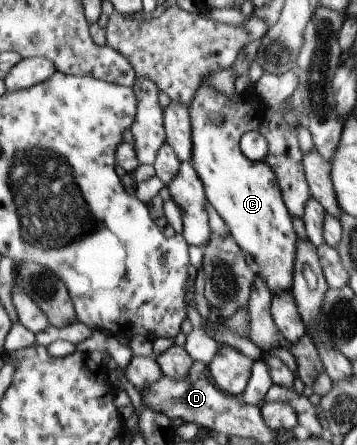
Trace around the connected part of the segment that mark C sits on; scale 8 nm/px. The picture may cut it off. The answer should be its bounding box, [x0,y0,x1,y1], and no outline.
[187,74,297,296]

